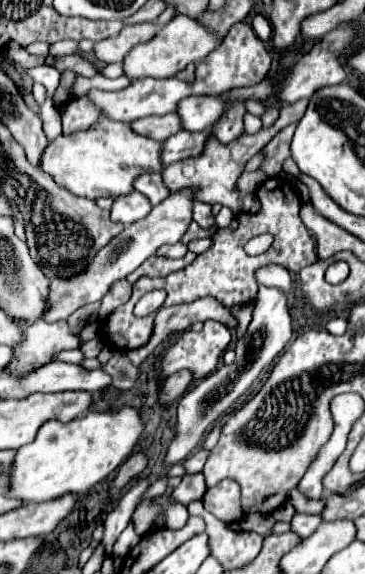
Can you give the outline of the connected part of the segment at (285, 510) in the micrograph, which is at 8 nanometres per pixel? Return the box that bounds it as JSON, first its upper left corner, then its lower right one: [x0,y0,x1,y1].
[272,502,296,522]

